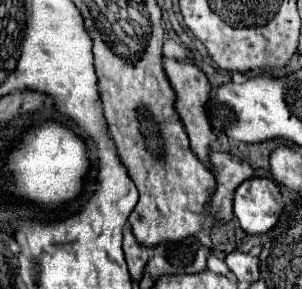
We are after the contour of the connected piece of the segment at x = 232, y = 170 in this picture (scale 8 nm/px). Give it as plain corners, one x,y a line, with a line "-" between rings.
211,153
211,171
217,179
217,191
211,199
211,209
217,209
217,219
221,221
229,221
233,219
233,211
231,211
231,203
233,203
233,195
235,195
235,187
239,187
239,183
255,177
255,169
245,161
239,159
231,153

